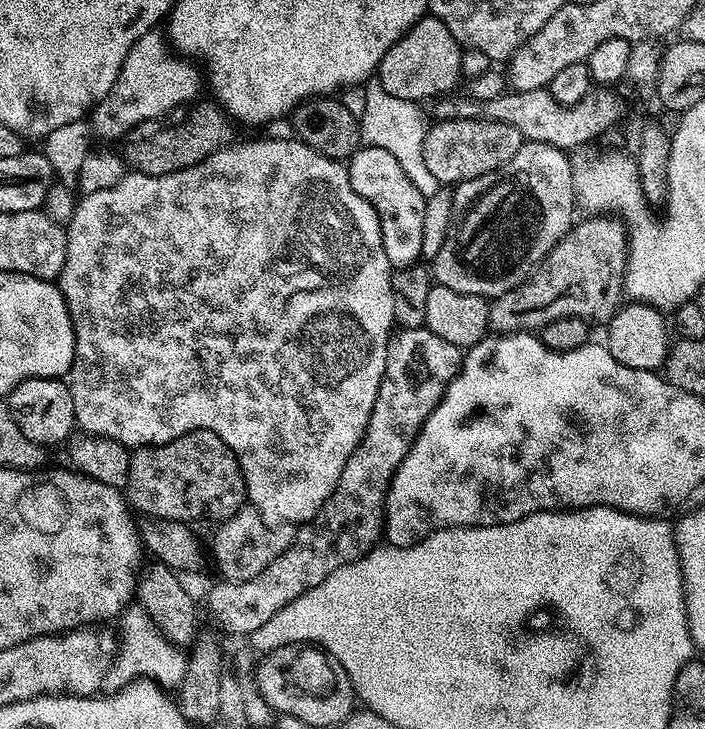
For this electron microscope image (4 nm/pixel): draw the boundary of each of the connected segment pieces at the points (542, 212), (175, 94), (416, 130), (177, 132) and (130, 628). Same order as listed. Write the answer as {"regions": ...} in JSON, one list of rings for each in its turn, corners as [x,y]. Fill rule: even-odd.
{"regions":[[[[526,142],[518,154],[506,162],[506,166],[455,185],[450,230],[442,250],[438,250],[430,262],[435,283],[450,286],[450,290],[458,290],[458,294],[495,298],[514,290],[528,279],[540,267],[549,250],[568,235],[568,229],[574,223],[572,207],[575,209],[578,204],[576,177],[574,164],[568,161],[568,156],[569,153],[562,148]]],[[[153,30],[142,34],[142,38],[138,38],[138,42],[130,46],[130,54],[110,94],[106,94],[106,98],[102,98],[102,102],[96,105],[85,119],[66,122],[66,126],[58,126],[54,134],[46,137],[46,155],[52,163],[53,173],[59,179],[61,176],[71,186],[77,183],[82,162],[90,155],[91,148],[88,147],[95,140],[116,140],[124,135],[127,137],[131,128],[136,128],[147,120],[156,120],[163,112],[197,99],[196,91],[199,90],[200,84],[202,88],[201,75],[198,72],[196,74],[191,63],[174,55],[165,37],[161,33],[159,36],[158,33],[159,31]]],[[[376,82],[366,87],[366,110],[359,119],[361,145],[386,150],[396,159],[398,166],[408,175],[410,182],[418,186],[423,196],[430,197],[441,188],[438,178],[430,174],[426,162],[422,159],[422,142],[426,142],[426,134],[430,127],[430,120],[424,117],[424,112],[419,103],[406,98],[394,98],[394,94],[382,90]]],[[[196,102],[187,109],[188,117],[172,124],[169,128],[160,128],[149,136],[140,136],[137,140],[129,139],[124,150],[123,162],[132,172],[141,172],[147,176],[174,174],[202,162],[210,154],[229,143],[228,124],[225,113],[215,103]],[[225,120],[225,121],[224,121]],[[228,123],[228,124],[227,124]],[[132,140],[132,141],[131,141]]],[[[138,604],[131,605],[121,617],[120,644],[116,656],[101,677],[101,689],[108,694],[118,692],[137,678],[153,679],[166,690],[174,690],[184,682],[188,669],[187,653],[168,641],[162,629]]]]}

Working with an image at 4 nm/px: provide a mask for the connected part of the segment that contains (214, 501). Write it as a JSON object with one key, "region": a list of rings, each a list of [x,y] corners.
{"region":[[[199,428],[165,444],[135,449],[128,458],[126,499],[137,513],[145,512],[148,518],[181,520],[189,525],[194,520],[223,522],[245,507],[248,487],[230,446],[218,434]]]}

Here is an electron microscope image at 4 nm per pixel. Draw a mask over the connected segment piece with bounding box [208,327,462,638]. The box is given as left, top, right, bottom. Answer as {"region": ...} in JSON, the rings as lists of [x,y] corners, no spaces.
{"region":[[[400,328],[389,339],[386,370],[360,444],[342,466],[338,486],[326,498],[322,510],[307,524],[299,525],[292,545],[262,574],[249,580],[221,579],[208,592],[208,608],[224,628],[244,638],[270,622],[282,606],[294,602],[306,590],[314,590],[322,578],[330,578],[338,566],[346,566],[377,547],[384,536],[388,485],[396,467],[424,429],[426,418],[440,405],[444,392],[462,367],[462,349],[438,338],[430,329]]]}

